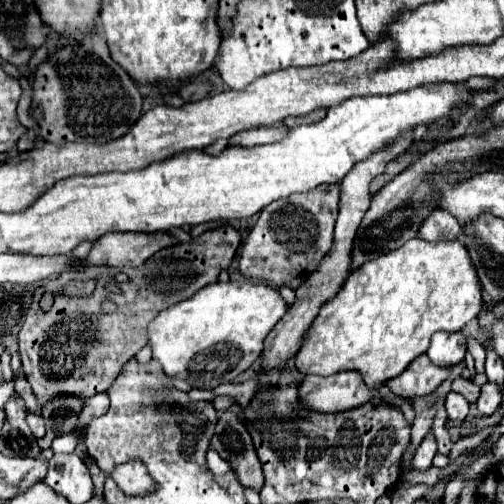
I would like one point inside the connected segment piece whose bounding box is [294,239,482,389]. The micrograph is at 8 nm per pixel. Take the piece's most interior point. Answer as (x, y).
(383, 318)

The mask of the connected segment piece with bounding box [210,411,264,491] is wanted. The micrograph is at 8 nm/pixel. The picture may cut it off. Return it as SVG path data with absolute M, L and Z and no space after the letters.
M232 411L220 413L216 433L210 443L210 447L216 449L218 455L230 463L232 471L244 487L250 487L254 491L262 489L264 473L252 445L252 437L246 427L236 421L236 415Z

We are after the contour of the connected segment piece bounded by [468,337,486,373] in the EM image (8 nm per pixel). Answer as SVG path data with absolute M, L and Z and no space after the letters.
M468 337L468 351L472 353L472 357L474 357L474 361L476 361L476 369L478 369L478 373L484 373L486 349L484 349L478 341L474 341L474 339L470 339L470 337Z

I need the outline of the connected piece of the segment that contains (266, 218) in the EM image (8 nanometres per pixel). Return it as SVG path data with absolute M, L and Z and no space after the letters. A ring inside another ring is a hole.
M320 185L308 193L294 193L262 209L240 255L240 271L248 279L266 281L274 287L288 285L298 289L300 283L318 267L334 241L334 223L338 217L340 185Z

